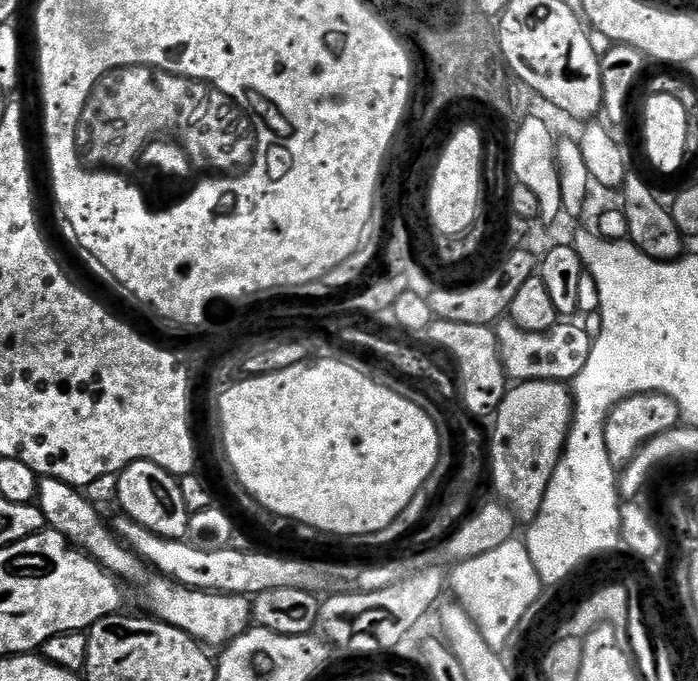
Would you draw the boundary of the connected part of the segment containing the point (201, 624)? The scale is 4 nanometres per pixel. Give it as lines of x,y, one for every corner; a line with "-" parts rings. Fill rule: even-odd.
47,478
40,481
40,495
38,497
38,507
40,513
44,515
45,525
53,532
60,532
69,542
81,548
83,552
94,557
108,572
119,578
121,581
129,580
132,584
144,584
144,604
149,608
151,615
157,620
164,621
165,624
174,626
182,630
193,640
200,641
201,645
220,644
227,645
229,640
235,640
242,633
247,632
253,623
252,600
247,596
223,596
220,592
203,592
200,588
187,588
176,581
168,579
166,576
152,574
148,580
149,565
145,564
127,544
123,543
119,536
112,531
111,527
100,517
100,512
84,497
85,493
78,488
72,488
61,480
49,480

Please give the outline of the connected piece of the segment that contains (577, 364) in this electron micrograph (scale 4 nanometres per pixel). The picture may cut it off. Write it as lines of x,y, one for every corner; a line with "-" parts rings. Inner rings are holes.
504,318
495,325
496,341
500,344
500,357
504,363
504,371
513,381
537,380
538,382
572,382
578,374
582,374
582,366
586,366
586,358
590,358
593,337
588,337
584,328
575,328
572,322
561,322
548,332
531,332
519,328
511,318

